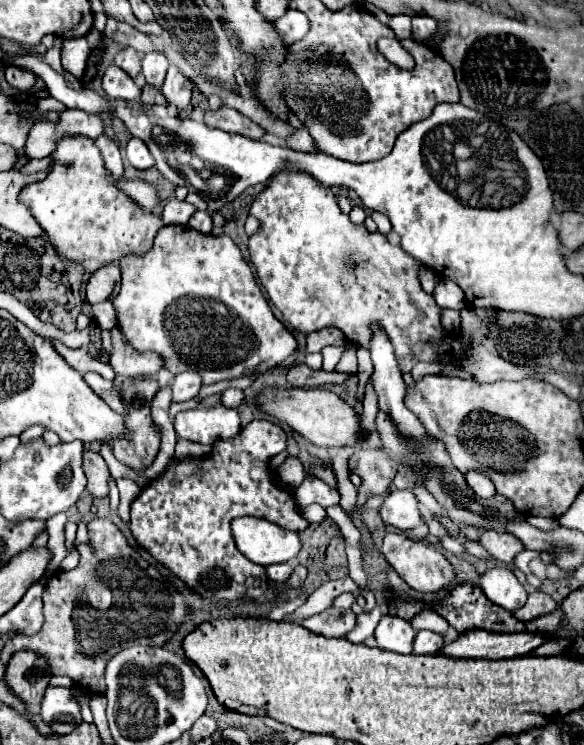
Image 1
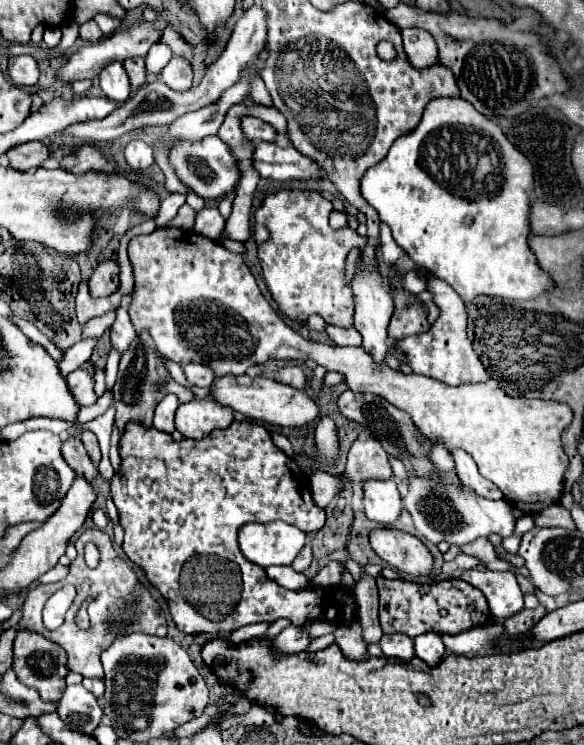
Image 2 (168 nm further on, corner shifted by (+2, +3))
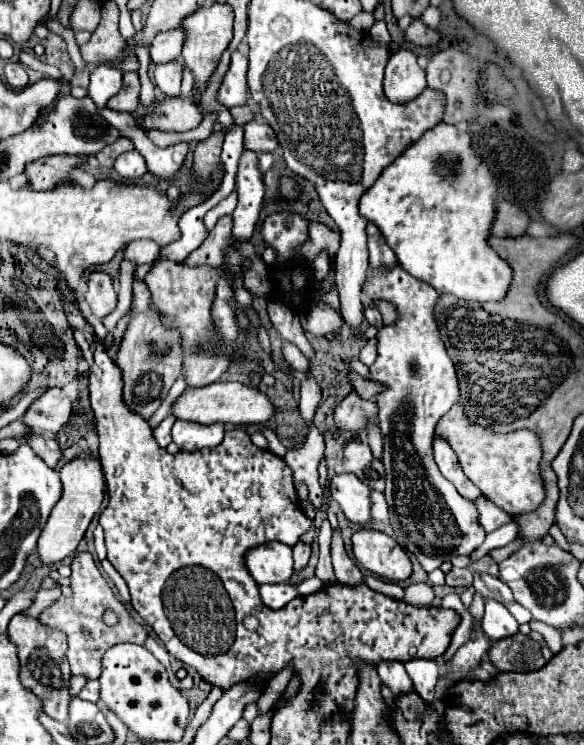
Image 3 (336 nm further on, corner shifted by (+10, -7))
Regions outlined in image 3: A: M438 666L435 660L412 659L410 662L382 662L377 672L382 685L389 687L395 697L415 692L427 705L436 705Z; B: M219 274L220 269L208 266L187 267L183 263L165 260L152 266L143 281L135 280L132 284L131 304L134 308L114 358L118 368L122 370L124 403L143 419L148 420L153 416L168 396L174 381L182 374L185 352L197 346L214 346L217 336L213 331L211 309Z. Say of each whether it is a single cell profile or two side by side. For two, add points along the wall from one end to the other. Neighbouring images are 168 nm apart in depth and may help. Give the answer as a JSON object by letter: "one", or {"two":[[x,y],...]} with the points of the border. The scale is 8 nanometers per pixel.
{"A":{"two":[[404,664],[403,666],[411,680],[413,691]]},"B":{"two":[[144,280],[150,293],[150,303],[166,325],[178,330],[186,350]]}}

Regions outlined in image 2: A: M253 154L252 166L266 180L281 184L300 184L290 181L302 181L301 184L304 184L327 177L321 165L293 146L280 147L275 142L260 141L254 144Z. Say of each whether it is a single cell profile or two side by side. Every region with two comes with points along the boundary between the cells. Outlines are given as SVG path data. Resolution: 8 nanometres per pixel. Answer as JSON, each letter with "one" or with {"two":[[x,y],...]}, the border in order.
{"A":"one"}

